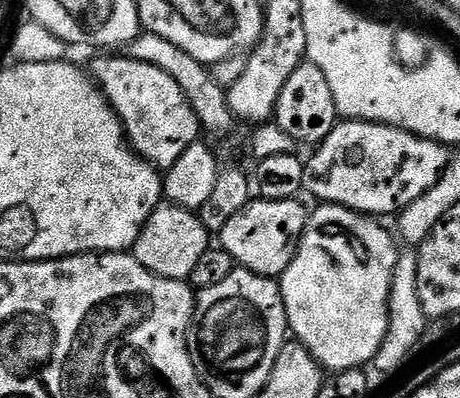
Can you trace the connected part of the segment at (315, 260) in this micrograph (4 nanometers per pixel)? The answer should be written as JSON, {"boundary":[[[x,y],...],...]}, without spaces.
{"boundary":[[[320,204],[308,215],[304,235],[296,246],[292,262],[278,281],[288,317],[291,337],[308,349],[310,356],[328,372],[364,368],[382,347],[388,330],[388,299],[395,274],[397,239],[383,226],[383,221],[360,214],[345,206]]]}

